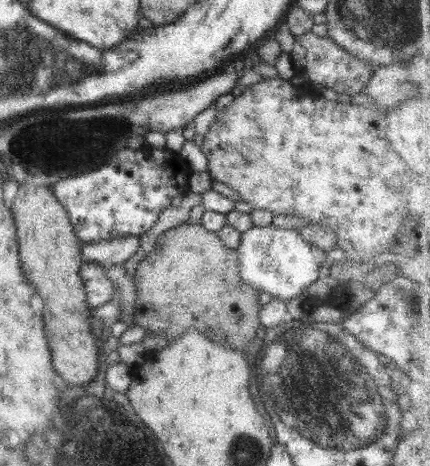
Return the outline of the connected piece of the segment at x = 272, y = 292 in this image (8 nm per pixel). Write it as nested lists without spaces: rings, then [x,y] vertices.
[[[252,227],[240,234],[239,247],[236,249],[239,264],[239,279],[255,289],[267,292],[271,299],[283,302],[305,292],[318,278],[319,264],[310,254],[310,244],[303,241],[299,232],[275,228]]]

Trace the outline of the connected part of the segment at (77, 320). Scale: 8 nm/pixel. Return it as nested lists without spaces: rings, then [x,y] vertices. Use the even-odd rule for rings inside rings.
[[[23,183],[15,189],[13,203],[10,207],[15,222],[19,264],[23,268],[23,275],[29,281],[29,285],[34,293],[40,296],[43,303],[43,309],[40,312],[43,321],[42,332],[49,345],[52,369],[68,387],[79,388],[82,384],[89,383],[96,375],[98,349],[95,343],[99,342],[93,338],[89,329],[90,309],[86,305],[83,281],[79,277],[79,266],[82,262],[80,253],[83,244],[75,237],[67,213],[63,206],[55,201],[55,197],[50,191],[50,185]]]

